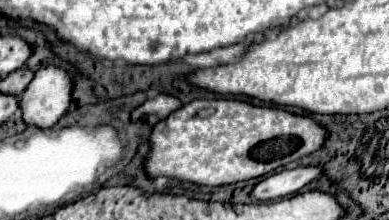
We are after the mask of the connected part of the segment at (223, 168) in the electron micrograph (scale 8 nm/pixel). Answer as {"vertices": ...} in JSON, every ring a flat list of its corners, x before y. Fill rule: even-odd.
{"vertices":[[192,100,152,128,150,154,144,160,144,170,150,178,166,176,172,180,192,182,200,186,226,186,266,176,290,162,296,162,302,156,316,152,324,144,324,140,326,130,322,130,322,126,306,116,296,116,278,108,252,106,240,100],[202,108,214,108,216,112,208,118,196,118,194,114]]}

